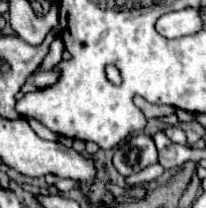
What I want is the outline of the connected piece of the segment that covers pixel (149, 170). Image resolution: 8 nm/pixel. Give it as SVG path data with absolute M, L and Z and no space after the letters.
M158 163L153 166L149 166L138 173L134 173L126 178L127 186L133 187L135 185L144 184L157 179L163 174L163 167Z

